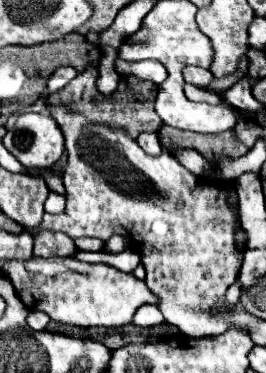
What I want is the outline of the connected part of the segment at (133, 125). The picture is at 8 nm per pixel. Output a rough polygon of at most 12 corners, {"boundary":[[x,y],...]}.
{"boundary":[[96,68],[80,72],[46,106],[76,108],[134,140],[158,132],[158,86],[122,78],[116,92],[96,88]]}

